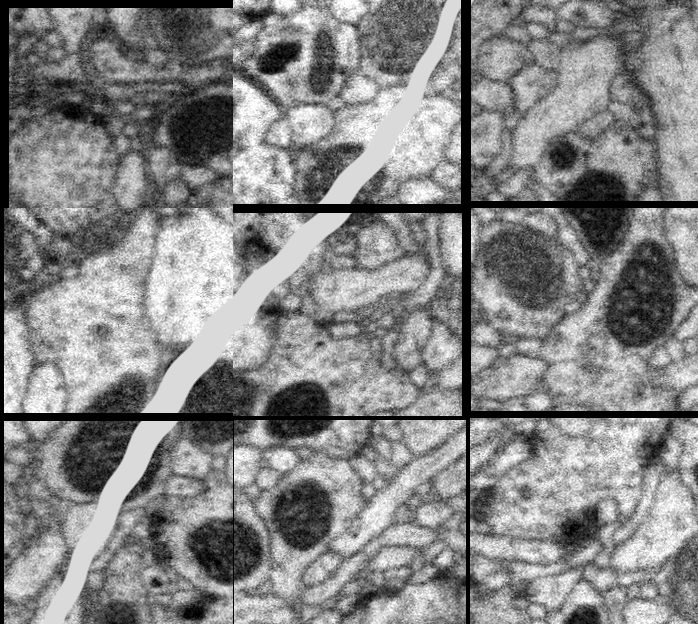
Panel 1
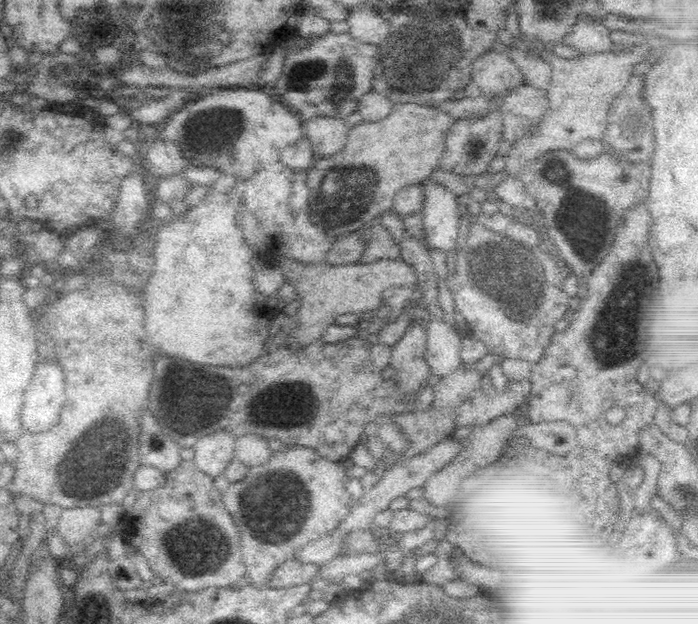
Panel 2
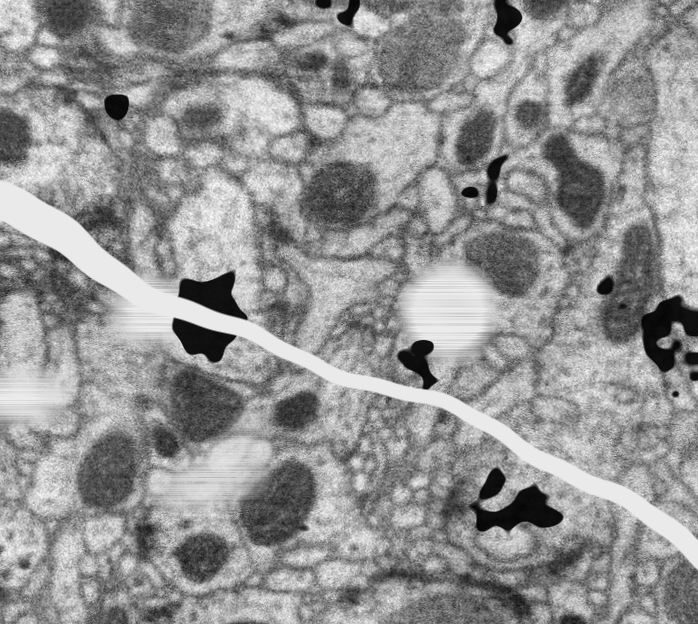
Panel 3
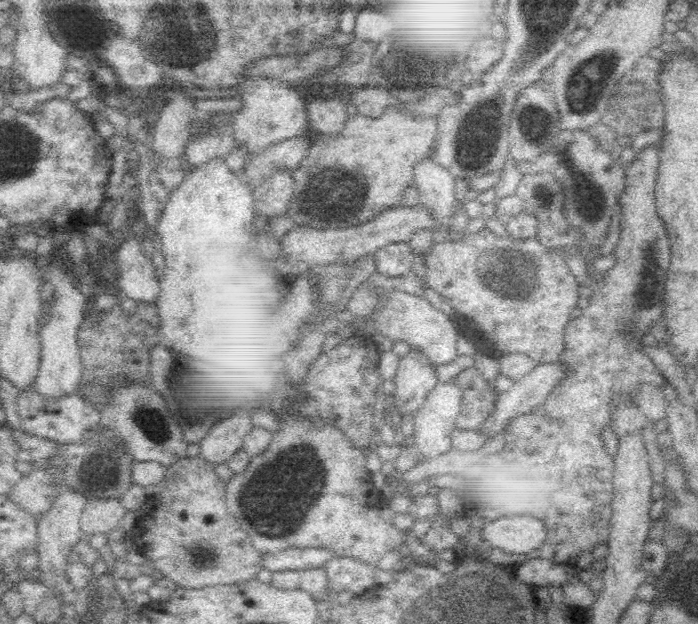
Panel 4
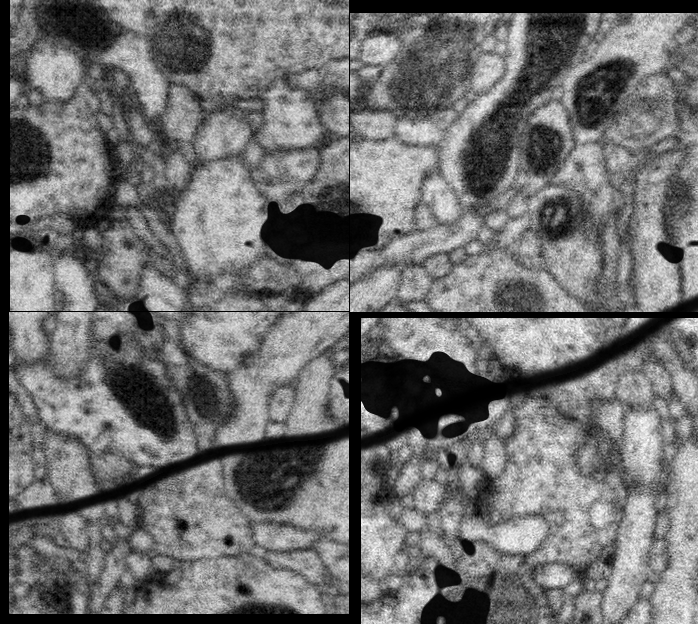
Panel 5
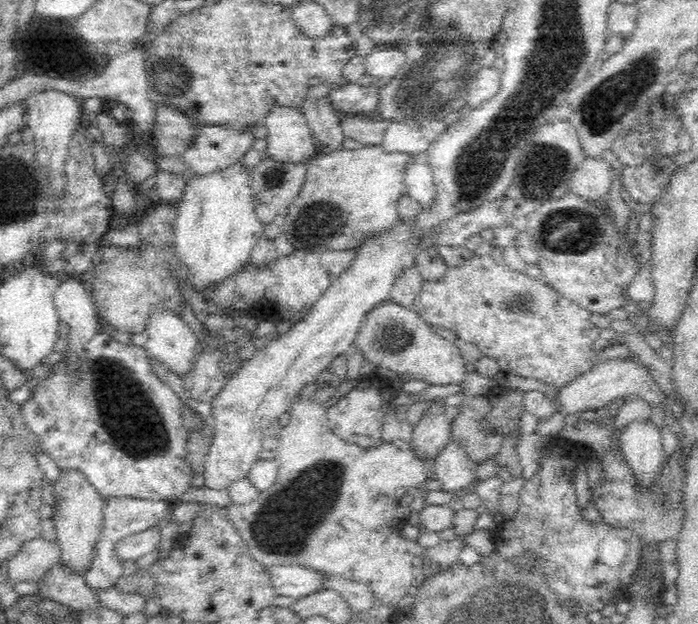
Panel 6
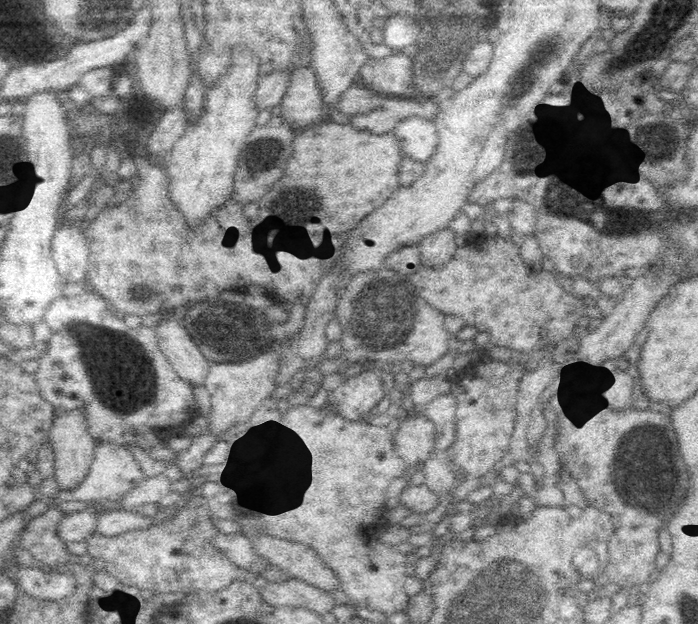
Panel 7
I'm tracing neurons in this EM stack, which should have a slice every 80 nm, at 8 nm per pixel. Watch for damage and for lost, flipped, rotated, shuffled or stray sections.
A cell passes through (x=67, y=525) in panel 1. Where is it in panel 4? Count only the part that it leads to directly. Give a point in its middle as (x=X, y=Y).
(x=99, y=517)

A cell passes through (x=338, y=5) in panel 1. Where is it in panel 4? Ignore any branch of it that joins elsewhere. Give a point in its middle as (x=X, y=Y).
(x=371, y=26)

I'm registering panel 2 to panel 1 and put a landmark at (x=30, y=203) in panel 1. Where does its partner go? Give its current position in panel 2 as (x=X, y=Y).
(x=27, y=194)

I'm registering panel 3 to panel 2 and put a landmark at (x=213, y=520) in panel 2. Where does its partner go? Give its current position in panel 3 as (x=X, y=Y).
(x=223, y=523)

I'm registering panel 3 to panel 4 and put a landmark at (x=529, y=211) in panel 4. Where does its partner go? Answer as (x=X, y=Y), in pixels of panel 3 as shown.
(x=523, y=205)

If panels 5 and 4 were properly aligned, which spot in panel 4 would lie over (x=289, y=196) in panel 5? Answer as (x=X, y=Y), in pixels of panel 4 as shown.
(x=272, y=186)

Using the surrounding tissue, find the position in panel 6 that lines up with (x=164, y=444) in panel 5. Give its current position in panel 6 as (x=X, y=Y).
(x=165, y=475)

